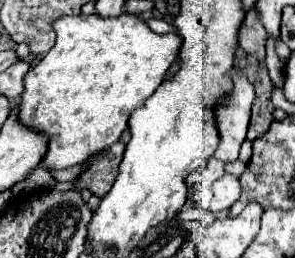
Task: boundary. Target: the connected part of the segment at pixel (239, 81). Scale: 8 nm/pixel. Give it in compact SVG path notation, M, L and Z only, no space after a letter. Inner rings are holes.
M232 69L230 77L234 81L234 89L230 97L226 99L226 103L216 111L216 123L220 129L220 145L214 157L224 163L238 159L240 145L246 139L246 129L250 121L250 105L254 101L254 87L246 79L244 71Z

